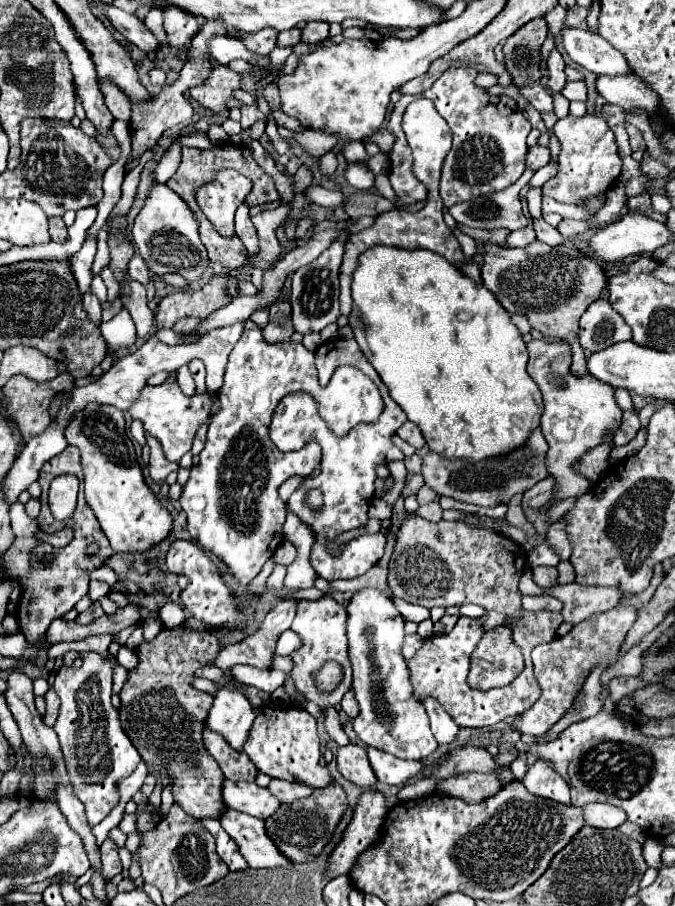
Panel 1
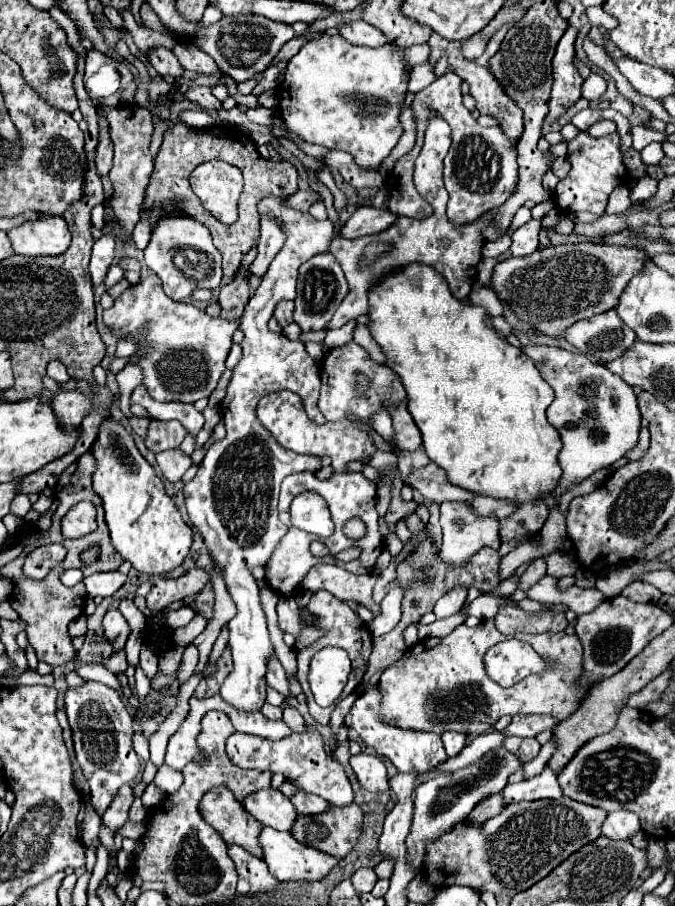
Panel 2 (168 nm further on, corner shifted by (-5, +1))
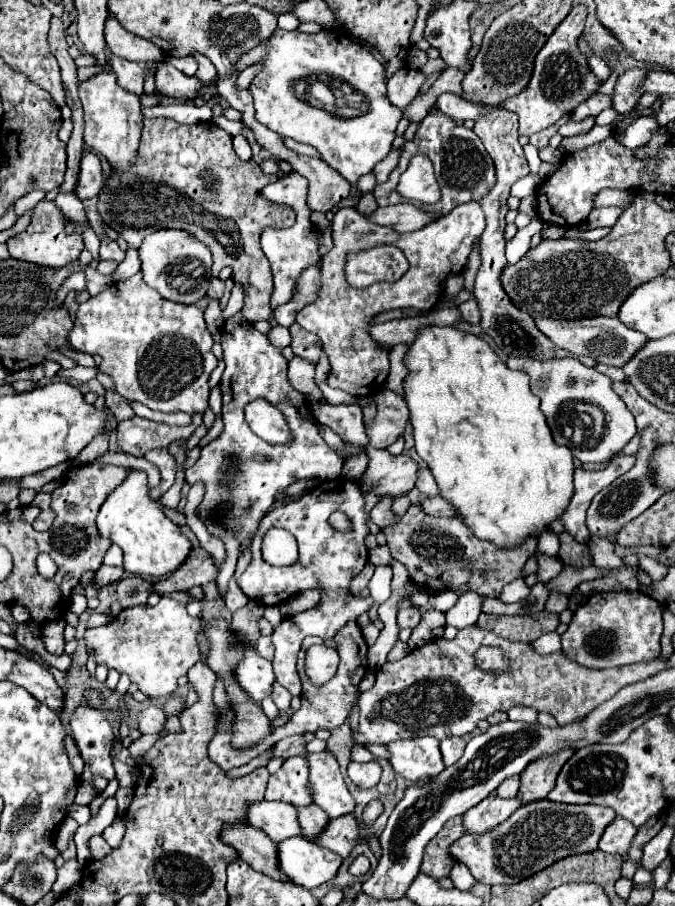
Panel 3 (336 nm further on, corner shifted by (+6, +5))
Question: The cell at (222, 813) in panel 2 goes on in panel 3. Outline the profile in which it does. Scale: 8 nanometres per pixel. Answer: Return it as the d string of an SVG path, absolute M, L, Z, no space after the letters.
M227 824L221 832L221 840L235 848L239 858L247 862L253 870L267 874L275 880L283 880L283 874L277 870L277 846L275 842L259 828L251 824Z

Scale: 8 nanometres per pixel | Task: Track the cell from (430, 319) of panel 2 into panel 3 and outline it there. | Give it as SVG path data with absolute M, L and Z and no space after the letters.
M421 326L417 330L415 340L409 344L407 354L403 356L403 364L409 370L407 378L403 380L403 390L405 390L407 408L409 408L409 420L413 424L415 450L425 460L431 474L435 476L437 486L441 490L441 496L457 508L459 516L473 528L477 538L491 540L493 544L497 544L501 548L503 546L517 546L523 538L545 530L549 526L549 522L553 522L555 518L559 518L563 514L563 510L567 508L569 498L573 494L573 470L575 470L573 456L571 456L569 448L555 444L551 430L547 426L547 420L545 420L543 412L539 410L539 398L531 392L529 376L525 372L507 368L507 364L495 354L495 350L485 340L469 340L469 332L463 332L455 326Z

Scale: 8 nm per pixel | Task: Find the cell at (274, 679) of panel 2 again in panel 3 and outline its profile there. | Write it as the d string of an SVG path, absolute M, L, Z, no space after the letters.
M275 682L273 684L273 690L271 690L271 698L273 698L273 702L277 704L277 708L279 710L287 710L289 708L289 702L291 702L291 694L279 684L279 682Z

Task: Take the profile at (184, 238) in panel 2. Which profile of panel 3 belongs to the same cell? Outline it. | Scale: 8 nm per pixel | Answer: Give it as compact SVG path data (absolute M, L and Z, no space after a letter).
M159 230L145 236L139 248L141 272L145 282L155 288L165 300L193 304L207 294L211 278L211 252L205 244L199 244L195 236L183 230Z

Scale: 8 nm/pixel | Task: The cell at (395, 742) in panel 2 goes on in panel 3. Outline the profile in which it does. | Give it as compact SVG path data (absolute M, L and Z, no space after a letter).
M431 736L395 740L385 744L385 748L395 774L401 774L411 782L427 782L445 768L439 752L439 740Z

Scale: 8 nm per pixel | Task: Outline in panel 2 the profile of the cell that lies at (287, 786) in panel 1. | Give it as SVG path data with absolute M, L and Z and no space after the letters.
M298 792L298 796L292 796L290 800L298 808L298 812L304 816L316 816L316 814L328 812L328 808L330 808L330 804L326 804L326 800L322 800L320 796L308 794L308 792Z

